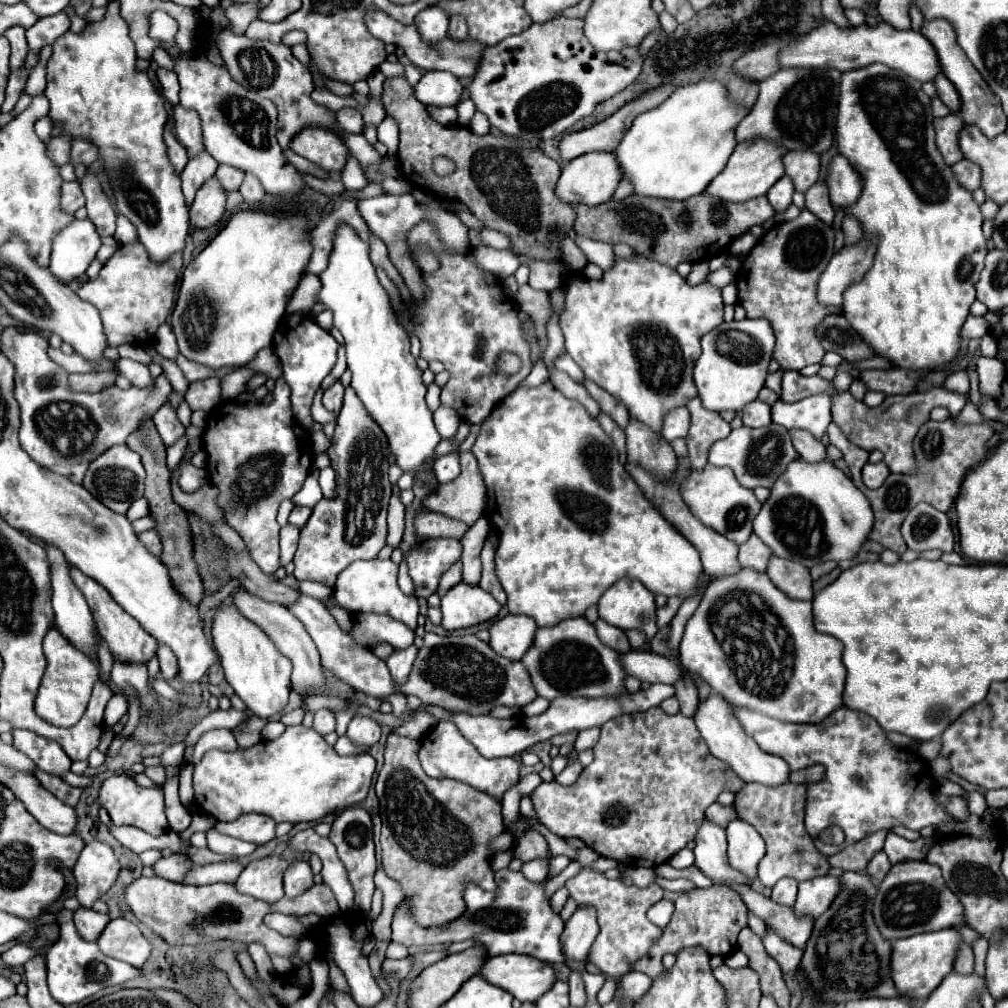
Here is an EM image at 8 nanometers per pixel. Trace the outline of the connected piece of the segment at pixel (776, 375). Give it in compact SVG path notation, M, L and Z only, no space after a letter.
M778 369L778 372L769 373L765 386L772 389L779 397L781 395L781 382L782 381L782 375L784 375L784 369Z

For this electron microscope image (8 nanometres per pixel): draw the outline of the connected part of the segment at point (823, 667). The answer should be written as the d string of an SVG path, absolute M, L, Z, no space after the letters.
M742 569L738 577L708 583L696 613L686 623L680 641L680 663L686 665L690 673L700 675L714 693L732 705L742 705L786 723L820 723L842 707L846 679L846 669L840 661L842 649L844 645L838 639L816 631L810 601L792 601L774 587L766 573Z

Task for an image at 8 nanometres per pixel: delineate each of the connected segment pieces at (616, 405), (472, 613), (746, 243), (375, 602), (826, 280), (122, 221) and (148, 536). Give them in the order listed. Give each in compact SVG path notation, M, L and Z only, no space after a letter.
M588 379L584 381L584 387L586 387L588 393L598 401L598 405L600 405L600 409L602 409L604 413L610 415L620 429L626 429L626 425L628 425L628 421L630 421L630 417L628 417L628 413L626 413L626 407L624 407L614 395L606 393L602 387L594 385L594 383L588 381Z
M458 583L442 597L440 609L444 615L442 627L454 631L490 621L498 615L500 605L490 593L486 593L478 585Z
M747 232L743 236L735 239L734 243L730 243L728 250L734 255L740 255L741 253L747 254L757 241L758 240L751 234L751 232Z
M372 559L372 561L354 561L352 565L348 565L336 581L334 587L334 597L336 601L346 607L348 611L362 611L362 613L384 613L390 615L394 619L400 619L402 623L410 625L412 629L416 629L416 617L418 617L418 601L416 597L408 597L400 591L398 583L396 583L396 575L398 575L398 565L388 561L380 561L380 559Z
M858 241L852 247L838 251L818 281L818 303L842 309L844 291L850 283L862 279L870 269L876 247L870 241Z
M119 215L116 221L114 238L121 245L138 241L138 233L134 225L123 215Z
M144 531L144 533L140 533L140 535L138 535L138 539L142 541L142 545L144 545L152 555L156 555L156 557L158 557L158 553L162 551L162 545L160 545L158 535L156 535L154 531Z

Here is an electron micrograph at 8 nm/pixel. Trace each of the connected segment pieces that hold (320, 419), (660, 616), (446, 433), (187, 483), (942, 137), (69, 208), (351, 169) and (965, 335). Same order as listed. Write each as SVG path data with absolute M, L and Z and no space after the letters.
M321 388L316 392L311 406L311 415L314 421L324 425L336 420L336 415L326 410L322 404L323 391Z
M670 597L664 607L656 609L656 623L658 623L660 629L666 629L666 627L668 627L668 623L670 623L672 617L676 615L680 603L682 603L682 601L678 601L678 597Z
M440 405L436 411L434 411L434 423L436 423L436 429L438 433L448 439L448 437L454 437L456 431L458 431L458 425L460 425L460 417L458 413L448 407L448 405Z
M185 456L184 462L181 466L180 474L180 489L186 491L186 493L194 493L196 489L200 489L208 477L206 477L206 471L204 469L196 469L190 465L191 456Z
M948 115L942 119L934 119L936 127L936 145L948 165L954 165L964 159L964 153L960 151L960 131L964 127L964 121L956 115Z
M70 181L70 183L62 185L62 209L66 213L78 211L80 207L84 207L84 203L86 203L86 199L84 199L84 193L82 193L78 181Z
M352 153L342 169L342 183L346 189L364 189L368 185L368 179L362 171L362 165L358 163L356 157L352 157Z
M968 315L962 331L960 331L960 337L962 339L980 339L982 335L990 333L990 323L984 321L984 317L974 317L974 315Z

